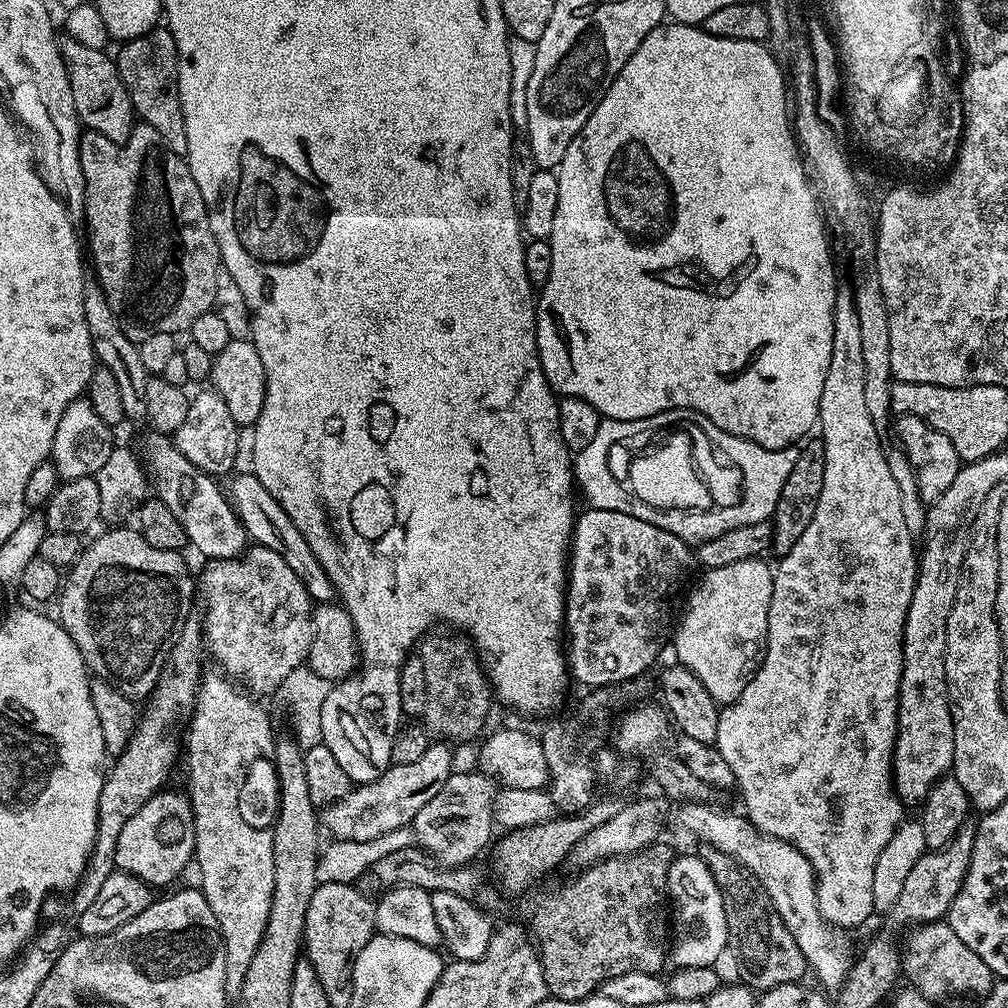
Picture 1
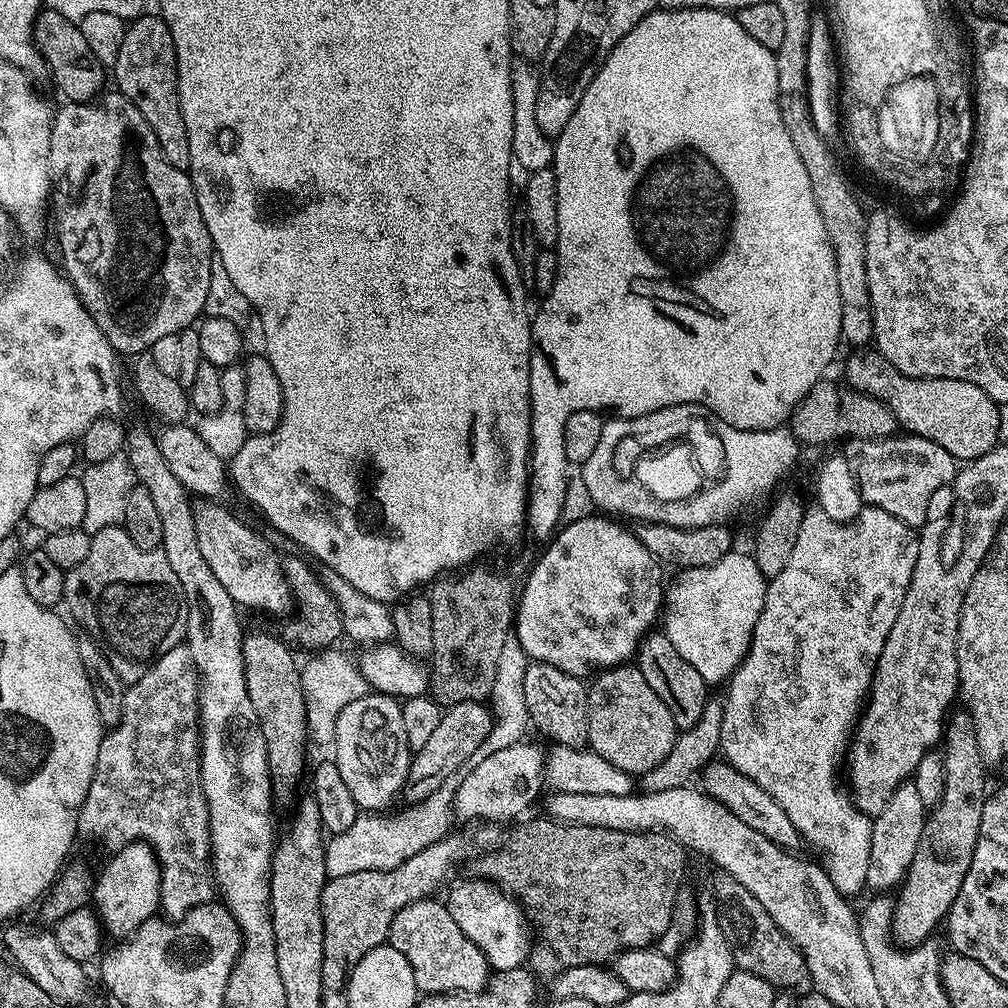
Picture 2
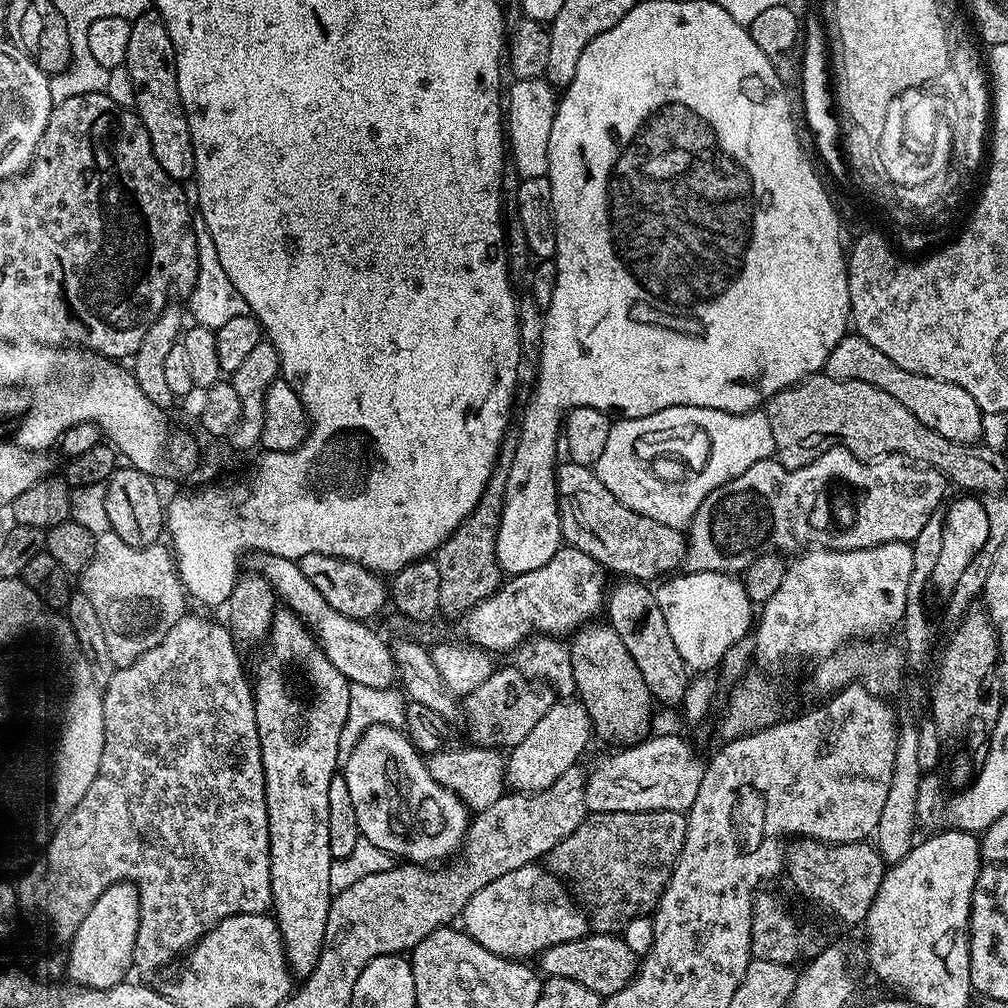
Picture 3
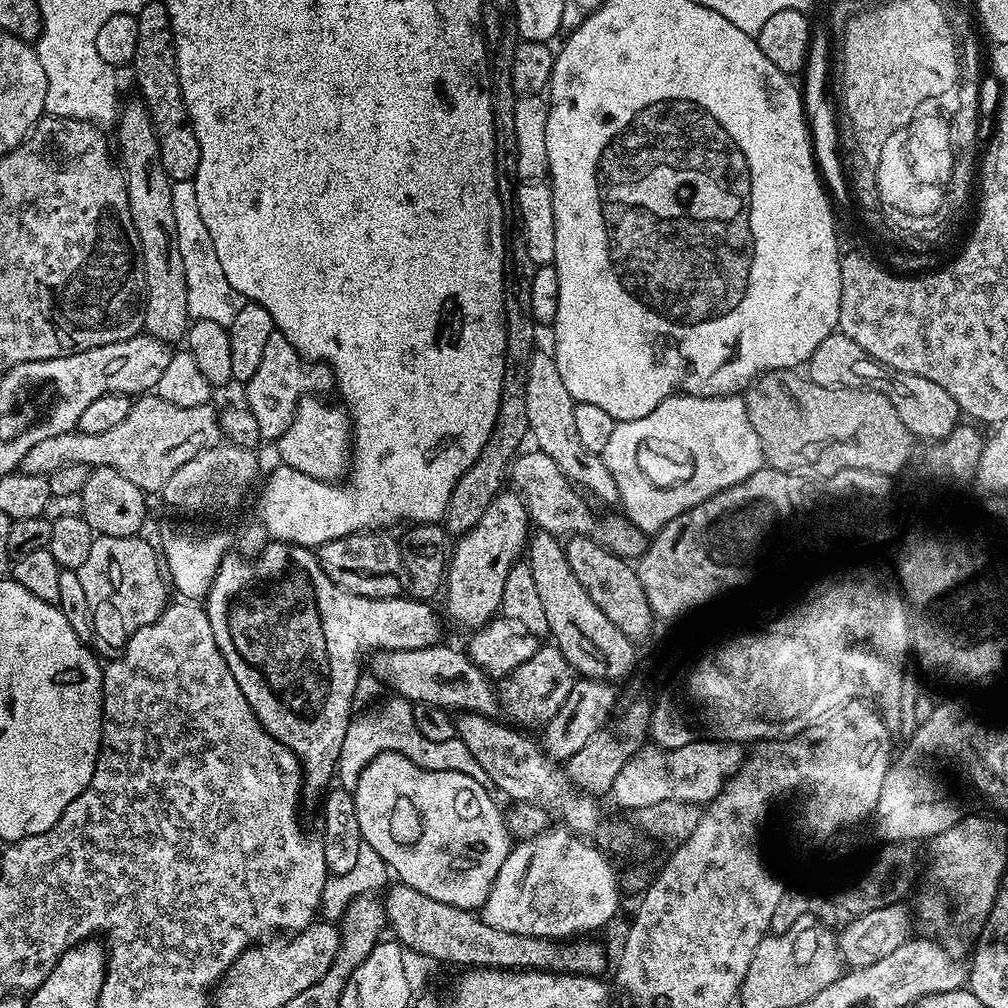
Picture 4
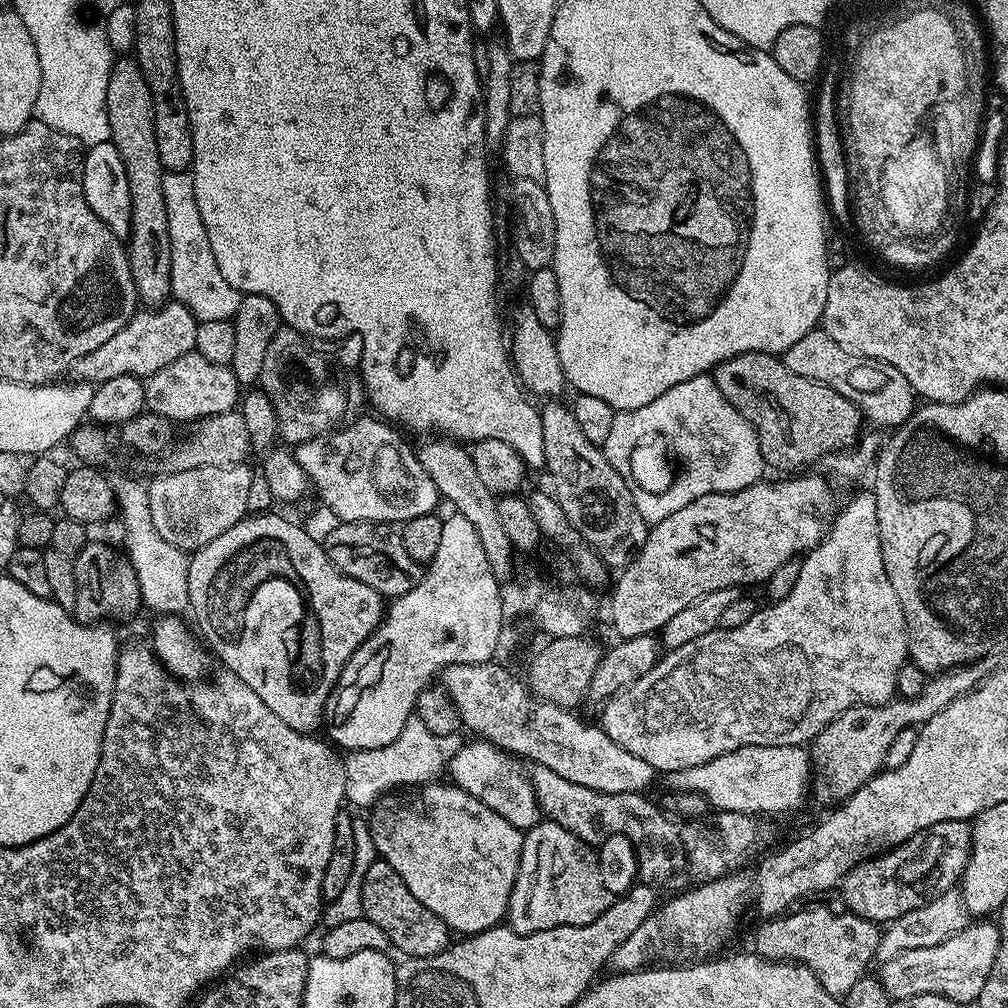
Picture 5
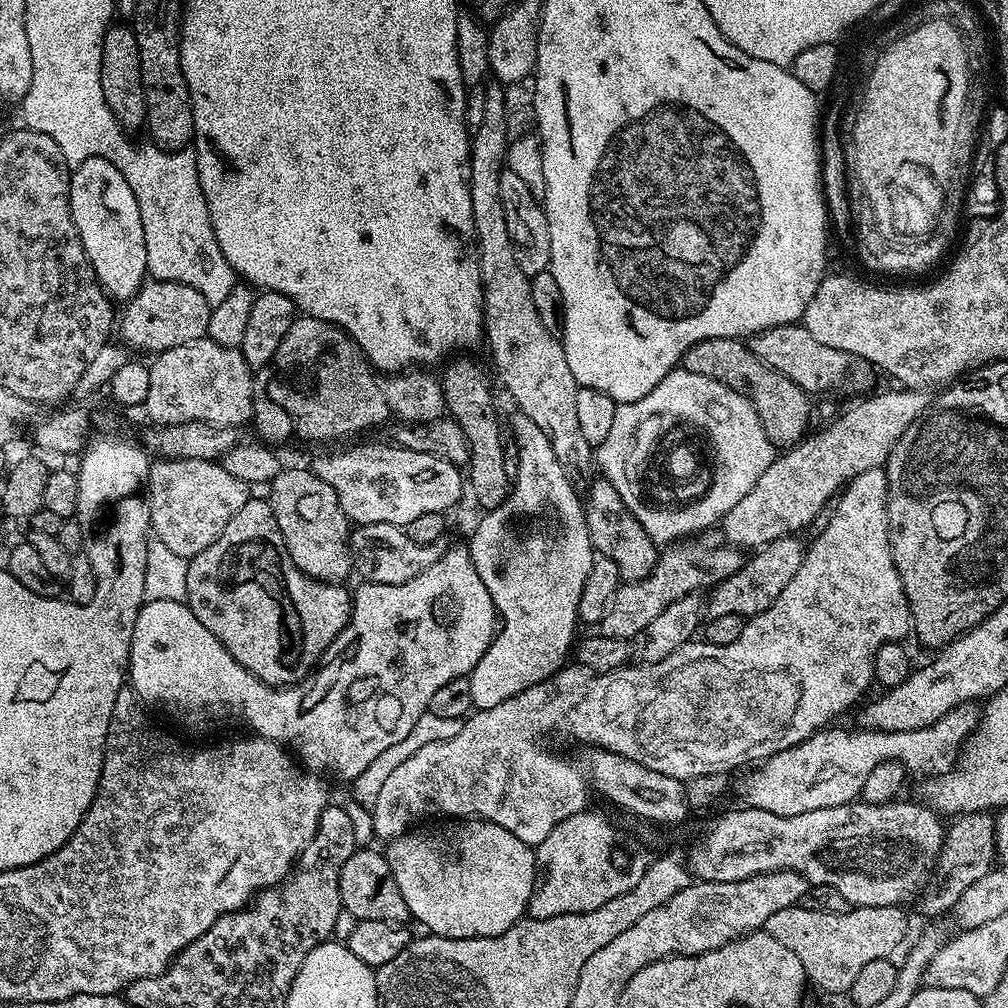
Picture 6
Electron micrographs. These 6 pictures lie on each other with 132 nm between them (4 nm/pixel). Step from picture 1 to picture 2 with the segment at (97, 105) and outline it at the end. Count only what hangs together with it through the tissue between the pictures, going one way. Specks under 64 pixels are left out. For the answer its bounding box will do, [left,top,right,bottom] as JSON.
[32,7,105,102]

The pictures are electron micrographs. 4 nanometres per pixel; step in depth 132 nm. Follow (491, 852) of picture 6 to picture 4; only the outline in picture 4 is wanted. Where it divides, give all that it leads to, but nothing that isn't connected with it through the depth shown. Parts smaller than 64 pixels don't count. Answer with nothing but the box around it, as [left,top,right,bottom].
[352,751,514,910]

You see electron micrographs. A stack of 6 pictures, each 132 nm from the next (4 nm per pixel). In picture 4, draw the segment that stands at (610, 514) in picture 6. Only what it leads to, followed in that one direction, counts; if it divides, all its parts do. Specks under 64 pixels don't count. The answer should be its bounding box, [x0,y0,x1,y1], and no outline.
[526,349,619,503]

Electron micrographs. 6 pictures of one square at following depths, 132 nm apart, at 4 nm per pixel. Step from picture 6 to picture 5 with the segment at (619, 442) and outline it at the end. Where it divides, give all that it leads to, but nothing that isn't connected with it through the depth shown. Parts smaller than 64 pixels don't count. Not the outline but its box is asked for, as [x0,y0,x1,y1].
[604,375,766,526]

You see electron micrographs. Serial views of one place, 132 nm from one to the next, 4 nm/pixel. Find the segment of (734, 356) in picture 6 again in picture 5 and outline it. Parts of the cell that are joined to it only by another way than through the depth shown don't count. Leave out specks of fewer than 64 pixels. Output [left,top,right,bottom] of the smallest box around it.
[711,352,862,474]

